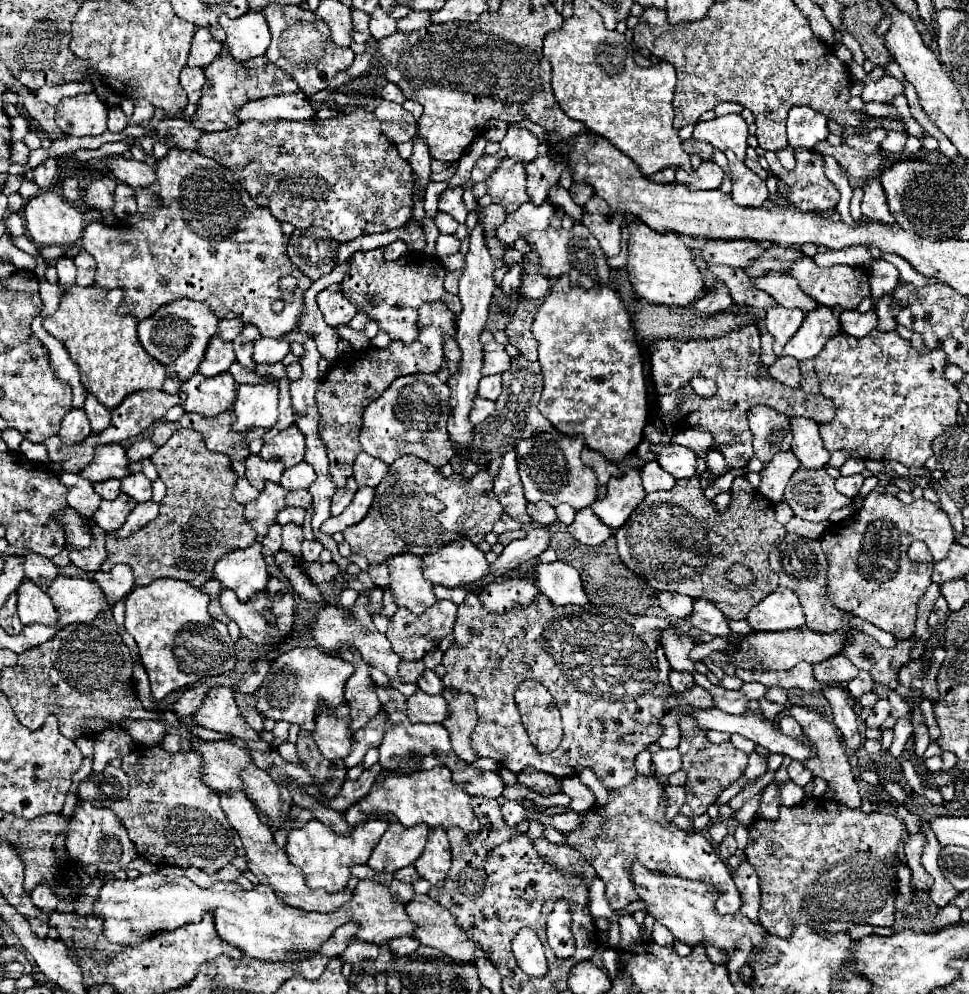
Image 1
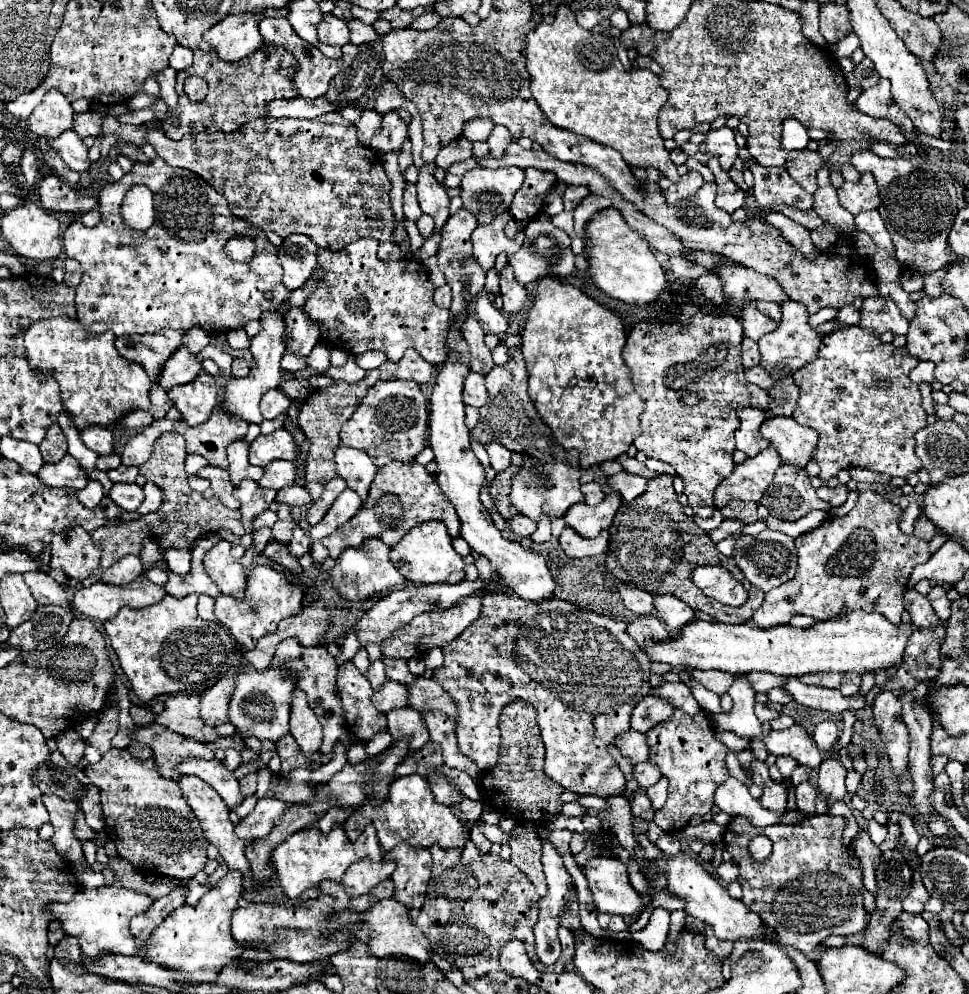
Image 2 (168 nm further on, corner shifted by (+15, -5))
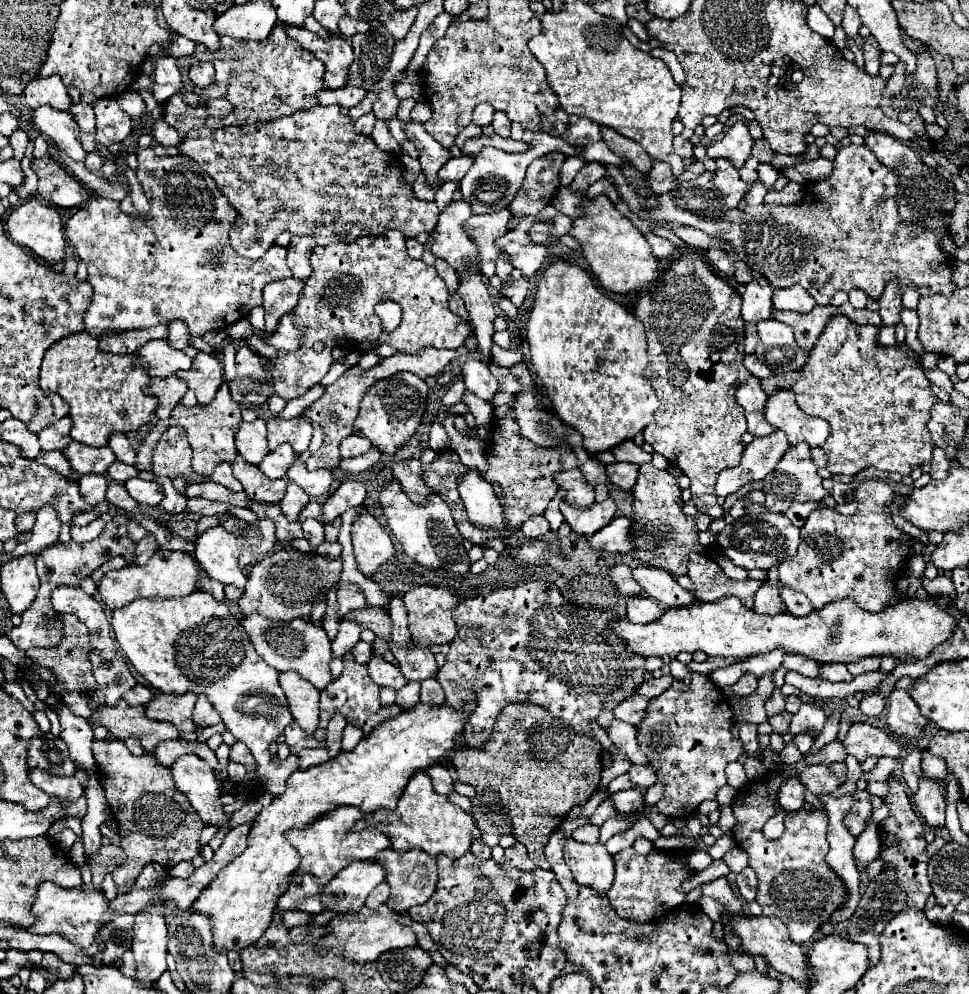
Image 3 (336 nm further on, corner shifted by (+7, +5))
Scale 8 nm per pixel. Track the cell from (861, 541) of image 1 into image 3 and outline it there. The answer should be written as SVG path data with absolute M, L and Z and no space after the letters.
M864 480L856 486L856 500L858 500L858 512L854 516L842 516L832 508L814 510L808 516L806 524L802 526L798 552L794 554L792 560L778 566L780 584L806 594L814 610L820 610L824 604L834 602L838 598L852 598L864 610L882 612L886 604L894 604L896 582L898 578L904 576L904 570L908 568L908 562L912 558L914 540L908 534L904 534L892 522L892 516L886 512L888 504L894 500L892 486L886 480Z

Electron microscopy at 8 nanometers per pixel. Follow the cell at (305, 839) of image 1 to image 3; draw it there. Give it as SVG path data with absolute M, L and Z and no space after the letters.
M334 808L332 812L320 816L306 828L292 828L286 832L286 840L298 850L300 854L300 866L298 876L312 874L316 876L318 884L328 884L342 868L346 868L354 860L376 860L376 854L390 848L388 836L384 836L376 828L366 830L354 830L354 824L362 818L362 812L358 808Z

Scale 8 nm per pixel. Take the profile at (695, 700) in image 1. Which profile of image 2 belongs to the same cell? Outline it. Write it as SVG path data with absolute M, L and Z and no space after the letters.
M646 696L638 702L638 706L632 710L632 720L630 720L630 728L636 732L648 732L652 726L656 726L658 722L664 722L670 718L674 706L670 702L664 702L662 698L654 698L654 696Z

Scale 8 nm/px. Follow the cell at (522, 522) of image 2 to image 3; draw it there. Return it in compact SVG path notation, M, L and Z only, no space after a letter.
M530 516L524 524L522 524L522 534L526 538L544 538L550 532L550 526L546 522L544 516Z

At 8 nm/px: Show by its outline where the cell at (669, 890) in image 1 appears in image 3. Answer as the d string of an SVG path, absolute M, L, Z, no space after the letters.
M568 838L564 846L564 858L578 884L588 884L602 896L608 894L616 868L614 856L602 844L580 844Z

